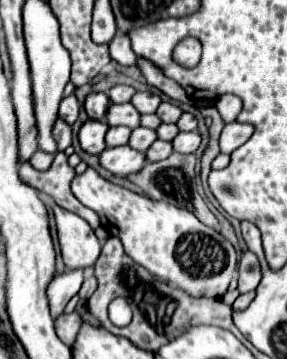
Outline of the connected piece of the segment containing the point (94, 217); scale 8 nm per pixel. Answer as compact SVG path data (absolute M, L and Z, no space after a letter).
M57 153L49 171L45 171L45 173L35 171L35 189L41 191L41 193L47 193L49 197L53 197L53 201L59 207L77 213L93 229L97 229L101 225L99 215L93 209L89 209L83 203L79 203L75 199L75 195L71 193L73 177L75 177L75 169L67 163L67 155L65 153Z

